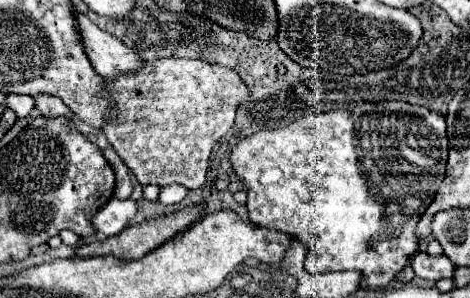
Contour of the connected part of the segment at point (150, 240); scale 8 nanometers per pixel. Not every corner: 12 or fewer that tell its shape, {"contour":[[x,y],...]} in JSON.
{"contour":[[203,206],[129,226],[105,242],[77,248],[79,258],[139,260],[193,224]]}

